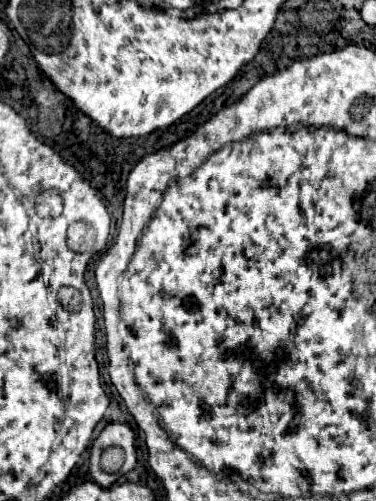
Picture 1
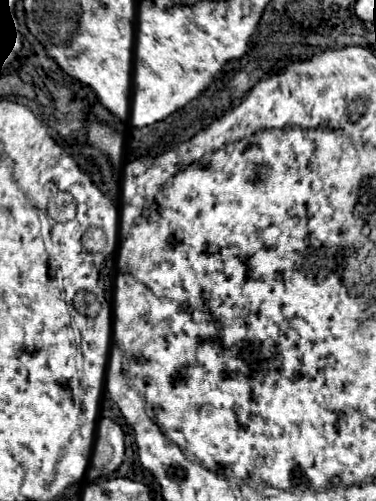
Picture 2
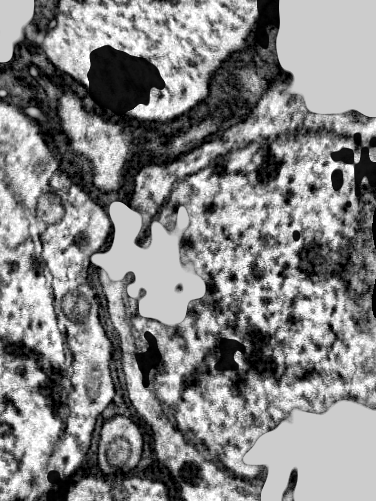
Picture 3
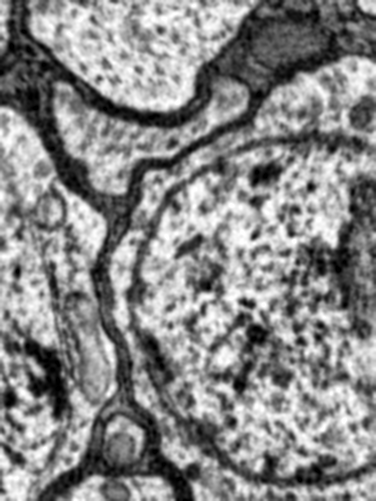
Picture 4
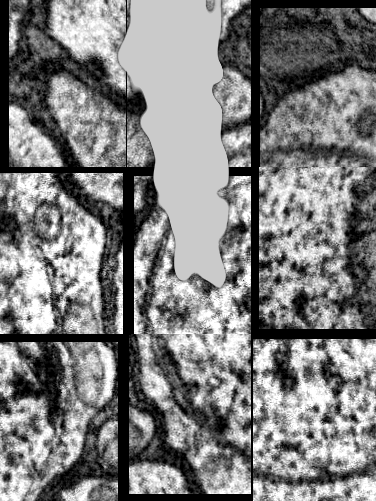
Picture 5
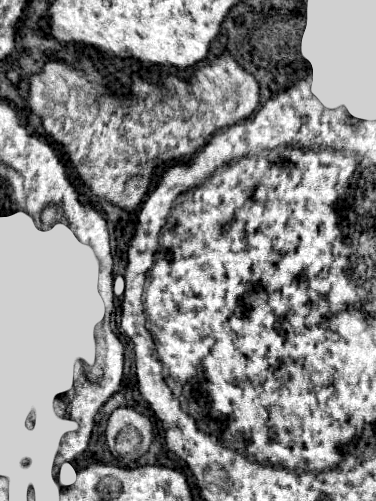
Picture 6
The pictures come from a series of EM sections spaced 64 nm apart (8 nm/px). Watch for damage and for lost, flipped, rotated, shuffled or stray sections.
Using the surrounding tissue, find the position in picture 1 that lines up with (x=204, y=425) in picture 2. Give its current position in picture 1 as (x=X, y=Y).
(x=213, y=426)

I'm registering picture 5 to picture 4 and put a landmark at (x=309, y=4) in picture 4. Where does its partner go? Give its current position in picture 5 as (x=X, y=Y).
(x=318, y=12)

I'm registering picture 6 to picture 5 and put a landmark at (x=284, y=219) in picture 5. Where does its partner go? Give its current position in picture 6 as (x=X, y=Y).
(x=276, y=224)

